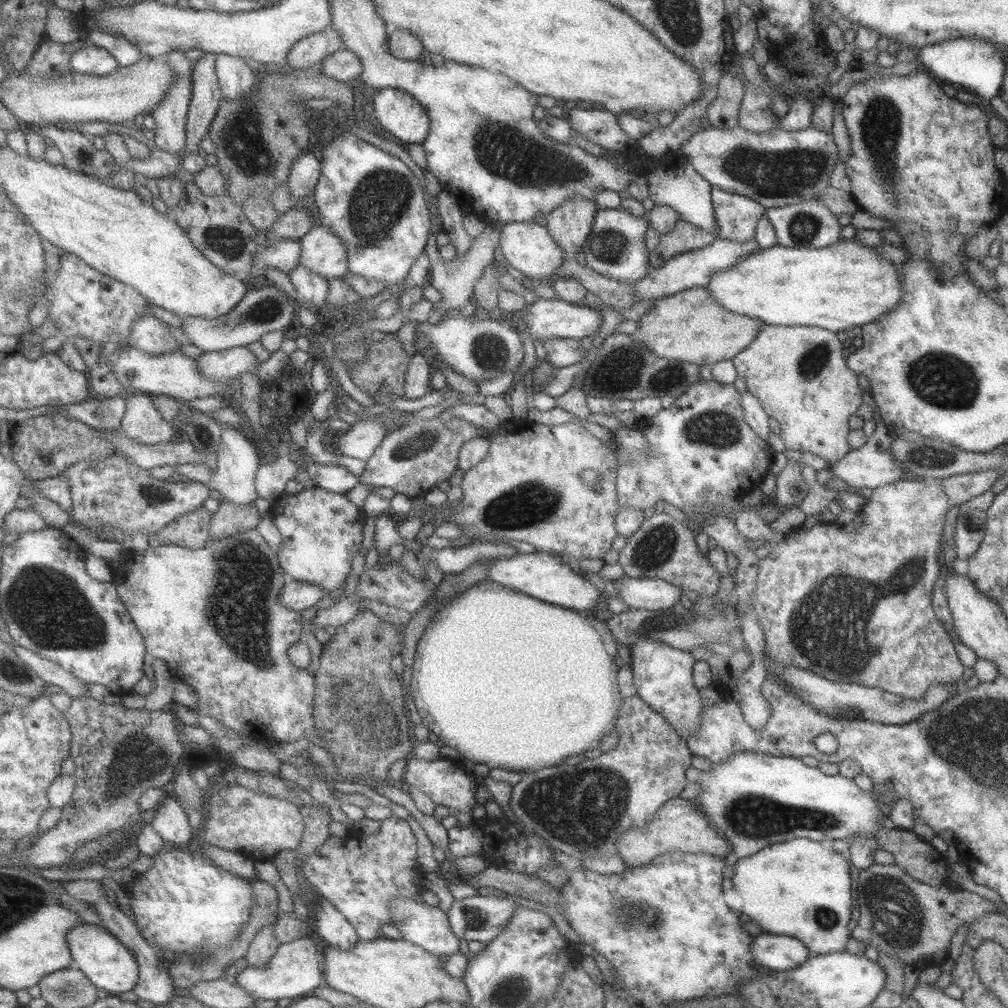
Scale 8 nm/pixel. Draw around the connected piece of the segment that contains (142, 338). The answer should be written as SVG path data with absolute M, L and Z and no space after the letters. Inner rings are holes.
M145 315L131 328L129 344L151 356L163 356L171 352L179 352L180 344L171 336L167 326L155 316Z

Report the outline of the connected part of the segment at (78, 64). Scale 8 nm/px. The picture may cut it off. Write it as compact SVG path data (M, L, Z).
M89 44L85 50L78 50L75 53L71 68L80 74L107 76L119 70L121 66L106 48Z

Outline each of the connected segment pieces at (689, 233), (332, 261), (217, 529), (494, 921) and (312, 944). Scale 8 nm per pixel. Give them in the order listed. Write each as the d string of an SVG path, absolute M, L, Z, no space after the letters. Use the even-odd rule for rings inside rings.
M677 219L669 232L660 234L659 242L649 252L650 267L659 268L666 260L679 253L697 250L711 244L715 236L706 230L697 228L688 222Z
M321 224L302 238L300 266L327 279L343 277L349 272L347 249L342 240Z
M222 502L213 514L210 538L217 540L235 536L246 530L255 530L262 519L255 505L237 506L232 502Z
M475 895L455 899L448 915L458 937L488 943L501 934L519 906L513 898Z
M305 936L299 940L282 944L277 954L264 967L247 966L238 973L233 981L237 986L250 992L256 1000L281 1000L305 996L321 986L326 980L322 971L321 942L315 942L313 937Z

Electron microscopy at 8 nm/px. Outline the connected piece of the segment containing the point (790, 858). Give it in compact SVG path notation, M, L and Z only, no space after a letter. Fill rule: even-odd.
M792 838L785 842L764 846L761 850L755 852L755 854L738 858L732 866L732 871L734 873L730 877L731 884L735 886L735 892L737 892L739 898L741 898L741 908L739 908L739 912L743 914L745 918L748 918L751 923L756 923L756 926L763 930L763 932L796 938L799 942L803 943L803 946L805 946L809 952L815 952L815 954L819 955L845 950L847 938L851 935L850 930L847 930L847 922L851 920L851 886L854 886L854 877L849 874L846 855L841 855L839 852L833 851L828 848L825 843L819 843L809 839Z

